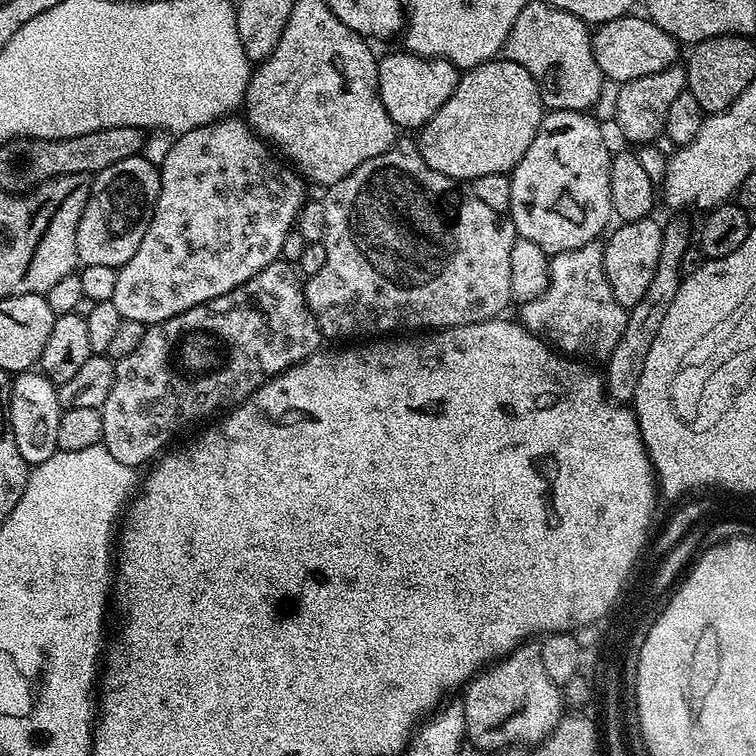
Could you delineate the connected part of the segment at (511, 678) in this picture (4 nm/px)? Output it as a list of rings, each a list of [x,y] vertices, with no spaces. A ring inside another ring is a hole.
[[[529,642],[508,653],[507,656],[491,663],[487,668],[476,673],[463,689],[464,727],[466,736],[477,749],[485,748],[488,752],[499,753],[513,746],[535,746],[541,744],[558,726],[565,705],[561,700],[561,685],[546,678],[542,667],[540,644]]]

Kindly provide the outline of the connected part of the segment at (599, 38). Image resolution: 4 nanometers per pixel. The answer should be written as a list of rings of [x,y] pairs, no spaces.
[[[636,15],[619,16],[599,25],[592,32],[594,62],[598,62],[605,81],[616,80],[617,85],[622,85],[634,78],[646,78],[646,74],[658,74],[677,63],[678,41],[648,19],[647,15]]]

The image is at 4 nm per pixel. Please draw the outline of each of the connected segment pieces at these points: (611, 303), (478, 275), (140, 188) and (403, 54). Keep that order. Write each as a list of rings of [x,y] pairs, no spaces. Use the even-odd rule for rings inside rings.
[[[592,240],[586,246],[578,246],[578,250],[566,250],[565,252],[557,252],[549,259],[548,269],[550,270],[550,278],[546,290],[538,298],[534,298],[530,302],[520,304],[519,323],[523,324],[533,336],[540,337],[541,340],[547,342],[557,352],[573,358],[588,358],[584,356],[600,356],[606,358],[614,350],[614,346],[618,346],[618,338],[622,338],[622,330],[626,330],[626,322],[628,321],[628,313],[614,298],[614,290],[610,290],[610,282],[606,278],[606,270],[604,269],[604,245],[600,240]]]
[[[401,139],[392,145],[386,154],[378,154],[378,158],[370,158],[370,162],[362,162],[342,182],[331,185],[322,199],[326,210],[326,234],[323,243],[326,246],[326,263],[318,274],[307,277],[303,281],[304,297],[308,303],[310,314],[316,319],[320,327],[321,337],[328,336],[332,342],[348,342],[351,336],[360,338],[376,338],[381,334],[396,334],[399,328],[408,330],[439,330],[442,328],[456,328],[460,324],[473,324],[483,320],[497,319],[513,303],[510,294],[510,250],[514,250],[514,242],[518,239],[516,227],[511,215],[490,210],[478,198],[474,198],[471,187],[461,181],[450,178],[446,174],[438,174],[438,170],[430,170],[422,158],[419,147],[408,140]]]
[[[144,154],[131,156],[114,166],[106,166],[106,170],[91,177],[90,198],[86,202],[86,210],[82,210],[76,235],[76,258],[81,265],[114,266],[119,270],[123,264],[130,262],[130,258],[134,258],[134,250],[138,250],[138,242],[142,242],[142,234],[146,234],[150,226],[160,193],[160,169],[146,157]]]
[[[407,50],[392,52],[378,63],[378,90],[382,98],[382,106],[386,106],[386,114],[396,124],[397,129],[424,127],[434,114],[454,94],[462,75],[461,69],[455,68],[445,60],[431,60],[421,56],[413,56]]]

